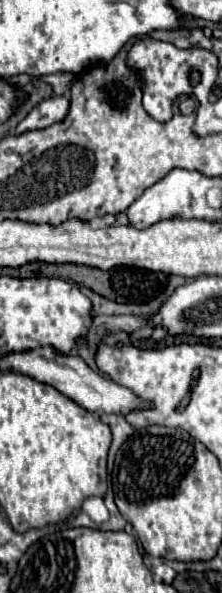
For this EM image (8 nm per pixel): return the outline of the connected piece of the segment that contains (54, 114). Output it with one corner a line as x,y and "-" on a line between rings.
52,96
48,100
42,100
18,126
16,134
28,132
28,130
40,130
46,126
52,126
54,122
60,122
66,116
70,102
66,96

